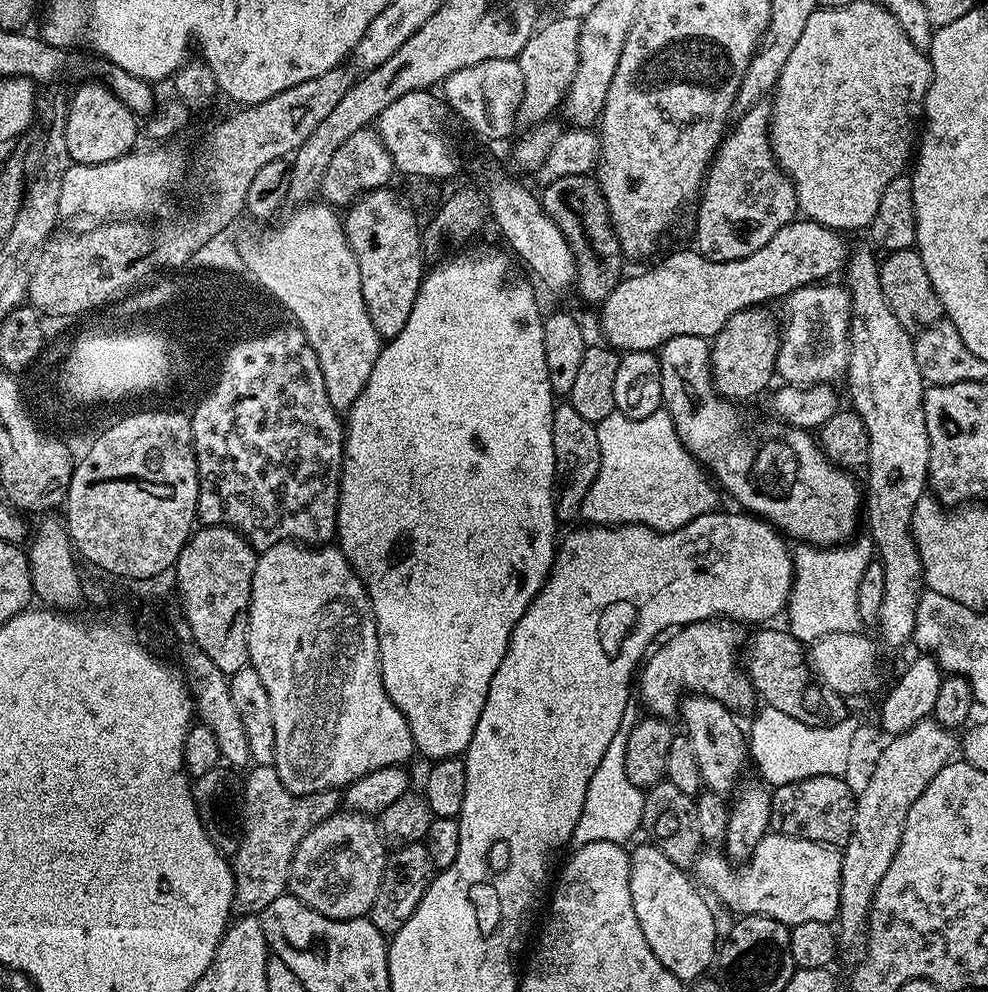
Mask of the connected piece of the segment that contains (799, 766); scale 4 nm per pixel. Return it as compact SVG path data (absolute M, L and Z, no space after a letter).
M761 707L761 712L752 720L752 732L747 733L748 751L751 763L756 763L759 779L769 786L798 782L802 778L815 776L844 776L847 773L848 759L852 756L852 739L856 736L856 724L852 720L840 720L837 724L817 726L798 722L798 718L790 718L790 714L782 714L782 710Z

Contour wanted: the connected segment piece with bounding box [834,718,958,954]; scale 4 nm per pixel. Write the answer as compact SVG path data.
M931 718L910 726L910 730L901 736L891 737L887 742L889 744L876 756L876 765L864 789L859 789L854 830L842 848L840 909L834 921L841 953L863 953L868 939L868 911L878 890L878 882L882 882L886 870L890 870L890 862L894 862L894 854L898 854L906 814L910 814L910 806L914 806L918 794L930 786L930 778L934 778L934 774L949 764L958 752L957 733L951 728L943 728Z

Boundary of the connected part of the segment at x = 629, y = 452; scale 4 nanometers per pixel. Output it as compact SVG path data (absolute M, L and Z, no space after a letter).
M666 410L650 414L650 418L637 420L626 418L621 412L614 411L596 424L596 433L600 451L598 478L594 478L594 486L590 486L586 498L580 504L581 521L592 526L644 524L655 532L673 532L686 526L694 518L713 511L719 505L716 503L719 502L721 493L706 475L700 461L680 441L680 435L676 433L674 422Z

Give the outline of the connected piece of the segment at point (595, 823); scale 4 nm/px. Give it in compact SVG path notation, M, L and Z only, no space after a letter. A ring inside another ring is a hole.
M623 731L614 734L614 742L610 742L610 750L598 762L598 770L594 770L594 778L590 778L590 786L586 786L586 802L582 802L582 818L578 818L578 826L574 826L571 843L576 848L586 846L590 842L614 842L624 844L637 831L641 831L644 819L644 792L630 778L626 778L626 742Z

